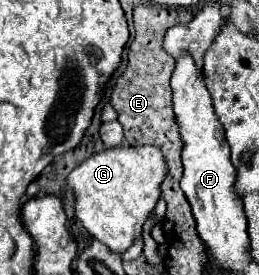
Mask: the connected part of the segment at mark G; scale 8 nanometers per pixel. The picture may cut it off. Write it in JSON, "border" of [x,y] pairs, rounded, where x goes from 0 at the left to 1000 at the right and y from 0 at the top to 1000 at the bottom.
{"border":[[[459,527],[459,535],[429,535],[405,549],[359,556],[320,593],[305,593],[305,607],[290,607],[259,636],[259,673],[282,687],[282,709],[290,709],[290,782],[320,811],[320,825],[344,840],[344,855],[398,876],[429,913],[475,920],[483,905],[498,905],[514,891],[514,869],[529,855],[544,855],[560,796],[598,760],[606,724],[622,716],[614,673],[629,651],[637,651],[637,585],[606,535]]]}

